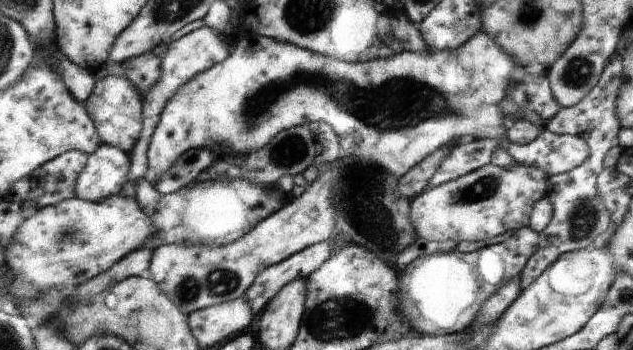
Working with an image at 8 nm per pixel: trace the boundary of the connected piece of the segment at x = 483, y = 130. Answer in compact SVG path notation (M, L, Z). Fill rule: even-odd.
M483 30L472 39L469 39L468 43L461 47L455 47L455 49L433 50L432 52L428 50L425 53L417 53L417 51L406 52L403 50L392 58L373 59L366 62L343 62L332 57L325 57L325 55L311 53L307 49L297 49L295 45L289 42L280 42L260 35L253 35L249 39L249 35L251 34L248 31L243 31L241 35L238 34L234 42L232 42L231 53L223 62L219 62L215 66L209 67L209 70L195 75L195 77L189 79L188 83L183 83L180 91L173 95L172 99L169 99L163 113L160 115L161 127L156 127L155 133L152 134L153 143L149 142L148 147L149 175L144 175L144 179L147 183L151 183L153 187L156 187L157 183L161 181L161 177L175 163L177 157L183 155L189 149L208 149L215 155L224 152L226 154L237 153L237 155L247 156L249 153L259 151L265 145L268 145L280 131L291 129L293 126L303 126L310 122L325 122L333 128L333 131L337 134L340 149L343 149L343 157L349 159L349 157L357 157L359 155L359 159L371 161L371 163L379 163L383 169L387 169L389 173L398 178L408 174L417 163L427 159L433 151L439 151L441 147L456 145L460 139L499 139L499 141L503 141L507 137L507 128L505 128L506 117L501 112L500 103L504 101L505 95L509 95L509 85L513 85L513 83L521 85L518 77L521 65L517 65L513 61L513 57L503 53L505 50L502 50L495 43L494 39L491 39Z

